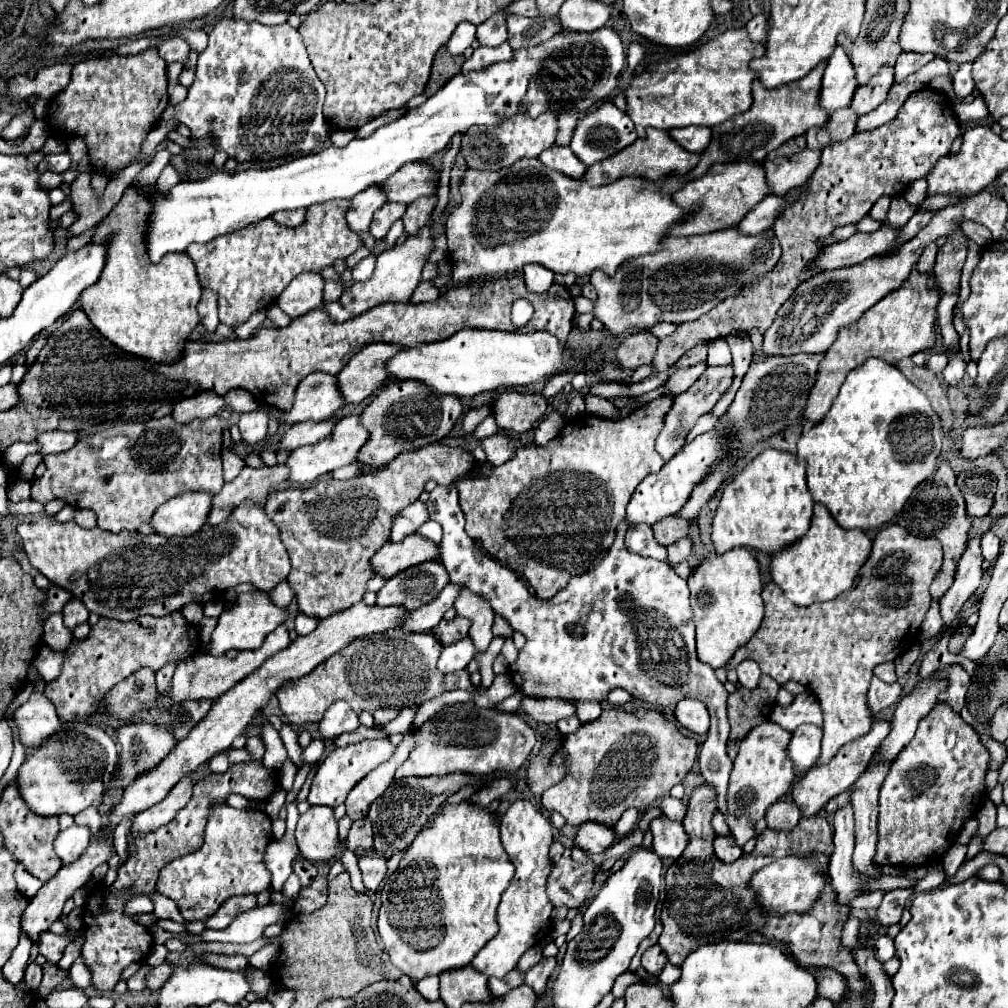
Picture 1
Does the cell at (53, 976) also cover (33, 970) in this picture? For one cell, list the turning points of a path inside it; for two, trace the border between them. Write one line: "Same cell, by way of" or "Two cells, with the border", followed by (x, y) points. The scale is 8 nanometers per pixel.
Two cells, with the border (36, 991), (39, 988), (39, 985), (42, 981), (42, 966)

